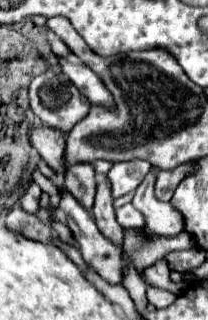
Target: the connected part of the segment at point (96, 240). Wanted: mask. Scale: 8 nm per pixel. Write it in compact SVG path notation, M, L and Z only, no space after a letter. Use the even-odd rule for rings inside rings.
M59 187L59 191L61 215L65 223L69 223L69 229L79 245L85 263L89 263L105 281L119 285L123 271L121 247L115 247L97 231L93 215L65 187Z

